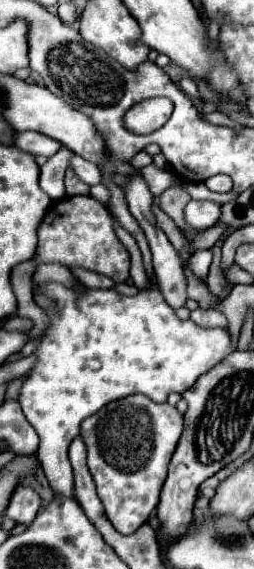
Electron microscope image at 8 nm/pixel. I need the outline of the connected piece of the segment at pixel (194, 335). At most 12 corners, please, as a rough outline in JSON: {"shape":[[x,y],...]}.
{"shape":[[157,282],[57,302],[19,404],[53,492],[67,448],[129,394],[167,402],[233,352]]}

